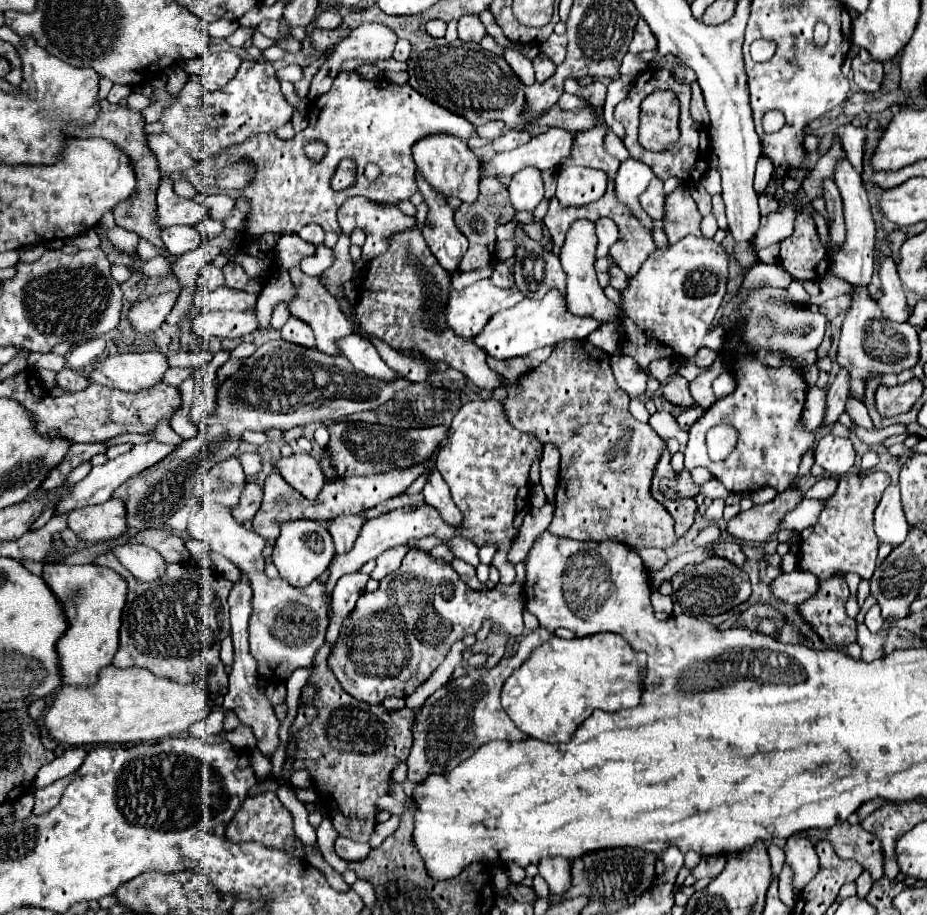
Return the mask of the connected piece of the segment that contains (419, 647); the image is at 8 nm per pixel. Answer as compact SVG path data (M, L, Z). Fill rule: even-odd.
M410 549L402 565L394 573L380 579L380 587L376 591L360 595L356 607L342 623L338 645L328 657L328 667L332 669L332 673L336 675L336 679L340 681L346 693L370 705L382 703L388 695L408 697L444 661L444 657L450 653L452 643L464 639L466 635L478 633L484 621L490 621L492 629L496 627L504 629L510 637L522 635L524 631L522 611L524 611L524 591L518 583L512 585L498 583L496 593L490 593L488 589L476 591L470 589L458 577L458 573L448 561L432 557L428 551L422 549Z

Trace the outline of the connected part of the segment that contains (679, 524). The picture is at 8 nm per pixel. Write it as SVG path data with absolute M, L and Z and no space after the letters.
M656 493L654 495L666 509L668 513L674 517L676 521L676 535L684 535L690 525L694 523L694 513L696 513L696 501L694 499L686 499L686 497L680 497L680 499L666 499L662 493Z

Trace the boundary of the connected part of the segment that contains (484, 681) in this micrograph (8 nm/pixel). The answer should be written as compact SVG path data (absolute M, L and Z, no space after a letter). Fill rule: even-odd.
M502 657L494 669L474 671L470 675L450 679L444 687L440 687L436 693L432 693L426 699L426 703L416 715L414 745L406 761L410 781L422 783L428 779L430 771L438 773L438 771L448 771L456 767L460 761L470 757L480 745L488 741L524 739L500 703L502 683L512 673L514 673L512 661ZM430 757L432 757L432 769L430 769Z

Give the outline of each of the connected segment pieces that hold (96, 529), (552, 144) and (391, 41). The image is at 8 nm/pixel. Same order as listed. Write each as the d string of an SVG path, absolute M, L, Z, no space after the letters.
M108 499L100 505L88 505L84 509L74 509L68 513L68 527L88 543L118 539L124 535L126 509L122 499Z
M550 127L546 133L532 137L528 143L512 151L498 153L492 161L484 163L484 169L488 175L496 177L514 175L530 165L540 171L554 169L562 165L562 159L570 157L572 145L574 145L574 131Z
M362 23L354 29L346 39L342 39L326 57L318 73L312 77L310 83L310 99L326 93L346 59L358 61L388 61L392 59L396 45L396 35L392 29L380 23Z

